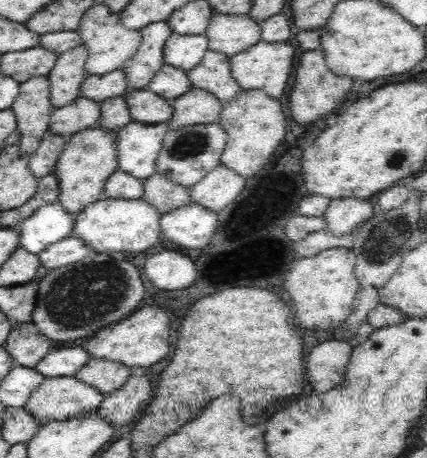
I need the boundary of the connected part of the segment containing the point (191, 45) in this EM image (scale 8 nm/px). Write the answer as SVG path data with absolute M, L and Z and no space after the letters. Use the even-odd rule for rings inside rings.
M173 32L163 49L164 64L190 71L208 52L208 35L179 35Z

